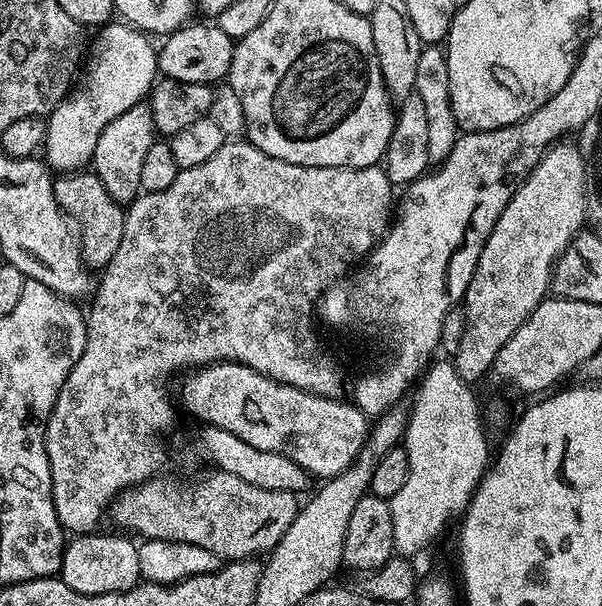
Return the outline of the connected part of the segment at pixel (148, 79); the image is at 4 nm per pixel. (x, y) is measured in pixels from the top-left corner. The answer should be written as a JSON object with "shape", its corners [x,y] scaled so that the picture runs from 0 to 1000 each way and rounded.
{"shape":[[[208,36],[174,38],[159,51],[159,63],[150,71],[131,130],[125,144],[108,158],[93,178],[80,190],[76,200],[75,238],[71,257],[83,279],[95,284],[125,284],[143,276],[156,254],[158,239],[171,211],[194,196],[208,183],[229,173],[252,149],[262,124],[259,78],[236,51]]]}

